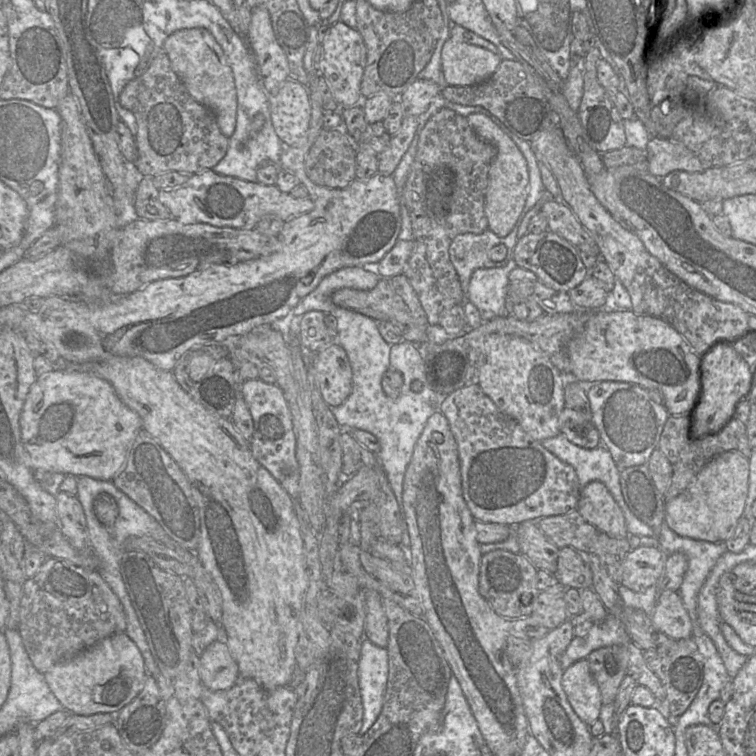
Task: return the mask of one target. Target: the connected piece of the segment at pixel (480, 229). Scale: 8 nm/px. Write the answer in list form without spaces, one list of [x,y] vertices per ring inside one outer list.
[[[441,108],[436,112],[420,133],[416,156],[403,191],[414,233],[414,247],[405,263],[404,275],[415,290],[431,326],[439,324],[440,315],[444,310],[466,301],[459,277],[450,260],[449,247],[460,234],[481,234],[488,229],[485,194],[489,183],[490,165],[496,153],[497,150],[492,144],[477,136],[467,117],[449,108]]]

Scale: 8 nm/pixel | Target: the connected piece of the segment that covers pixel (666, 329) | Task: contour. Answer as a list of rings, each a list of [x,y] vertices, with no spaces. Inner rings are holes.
[[[597,310],[591,312],[591,316],[588,319],[585,327],[581,333],[572,338],[566,345],[566,353],[569,357],[571,364],[571,374],[579,381],[587,382],[600,382],[604,380],[617,381],[617,382],[628,382],[640,385],[644,388],[653,389],[658,391],[662,396],[664,406],[670,415],[691,415],[696,411],[694,406],[700,391],[700,381],[699,381],[699,368],[701,362],[701,356],[696,354],[688,342],[678,333],[669,323],[663,319],[652,317],[650,315],[639,315],[633,311],[629,310]]]

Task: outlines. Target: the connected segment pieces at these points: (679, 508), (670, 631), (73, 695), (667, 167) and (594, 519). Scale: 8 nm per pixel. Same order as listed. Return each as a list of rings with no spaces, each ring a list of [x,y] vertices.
[[[730,450],[711,460],[678,496],[666,501],[664,522],[676,534],[708,542],[725,542],[743,516],[749,488],[749,458]]]
[[[677,591],[661,592],[650,616],[654,627],[674,640],[692,636],[692,621]]]
[[[122,632],[99,641],[71,659],[54,664],[44,673],[44,677],[67,711],[77,715],[116,714],[143,688],[146,668],[139,649]]]
[[[651,137],[646,151],[648,172],[657,178],[663,178],[673,171],[696,173],[711,168],[683,144],[667,138]]]
[[[599,481],[581,488],[576,511],[591,525],[613,538],[627,538],[628,531],[622,510],[606,486]]]

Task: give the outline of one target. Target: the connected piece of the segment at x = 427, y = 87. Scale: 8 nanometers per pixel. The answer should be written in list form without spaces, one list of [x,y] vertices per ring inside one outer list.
[[[418,78],[400,96],[405,115],[420,116],[432,100],[440,94],[442,86],[429,80]]]

